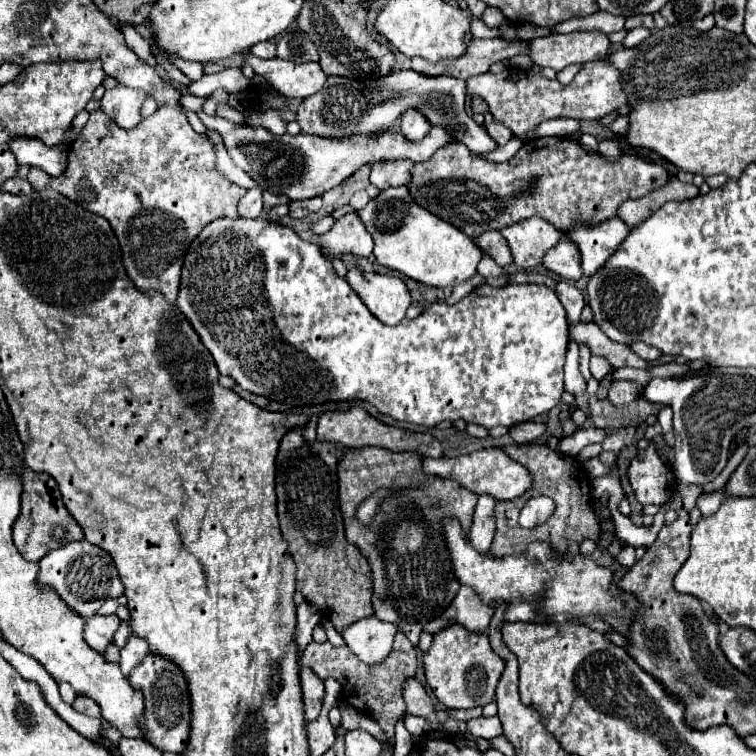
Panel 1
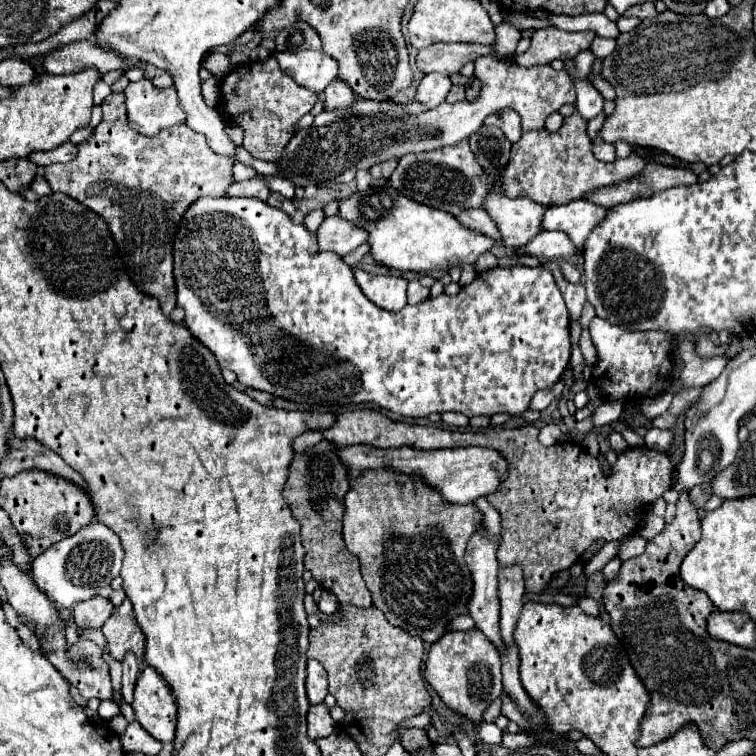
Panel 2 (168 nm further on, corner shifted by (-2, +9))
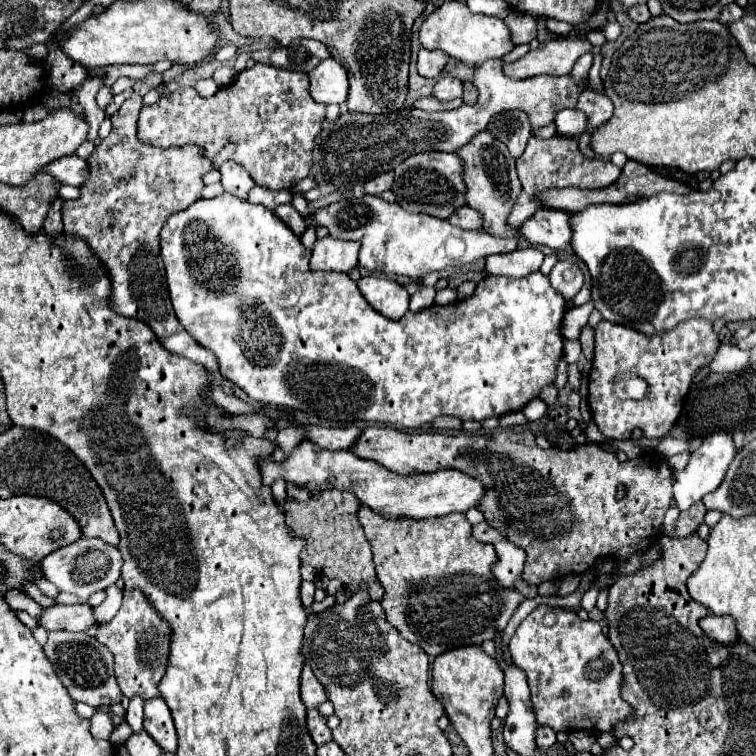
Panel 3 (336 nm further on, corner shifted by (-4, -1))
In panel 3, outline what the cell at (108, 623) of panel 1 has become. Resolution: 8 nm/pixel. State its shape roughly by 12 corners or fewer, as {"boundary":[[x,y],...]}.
{"boundary":[[56,604],[38,624],[80,632],[96,624],[90,604]]}

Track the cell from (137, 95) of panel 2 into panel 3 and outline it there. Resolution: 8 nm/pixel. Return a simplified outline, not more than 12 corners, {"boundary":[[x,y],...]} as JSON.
{"boundary":[[256,62],[202,98],[144,106],[138,138],[194,144],[258,186],[312,172],[326,106],[308,74]]}

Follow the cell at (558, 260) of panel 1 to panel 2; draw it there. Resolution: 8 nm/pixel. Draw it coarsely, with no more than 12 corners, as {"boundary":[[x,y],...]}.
{"boundary":[[564,232],[540,236],[514,254],[570,260],[576,246]]}

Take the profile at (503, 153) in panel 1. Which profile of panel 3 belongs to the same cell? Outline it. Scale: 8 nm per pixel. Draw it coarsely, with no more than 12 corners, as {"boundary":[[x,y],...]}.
{"boundary":[[478,132],[456,150],[466,204],[482,230],[516,236],[506,226],[518,192],[508,148]]}

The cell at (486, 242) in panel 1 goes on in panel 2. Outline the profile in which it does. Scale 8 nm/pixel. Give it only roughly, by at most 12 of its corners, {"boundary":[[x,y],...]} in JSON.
{"boundary":[[486,210],[462,212],[458,220],[496,244],[502,236]]}

